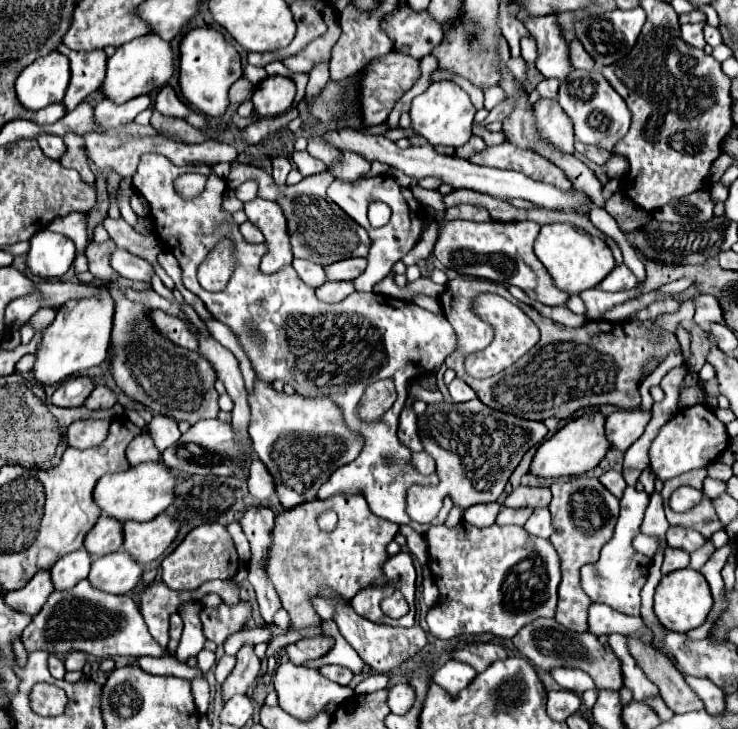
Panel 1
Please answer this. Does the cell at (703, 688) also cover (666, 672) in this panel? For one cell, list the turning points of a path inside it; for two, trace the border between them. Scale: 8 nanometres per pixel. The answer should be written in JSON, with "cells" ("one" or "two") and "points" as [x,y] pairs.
{"cells":"two","points":[[683,674],[684,681],[704,702],[705,709]]}

